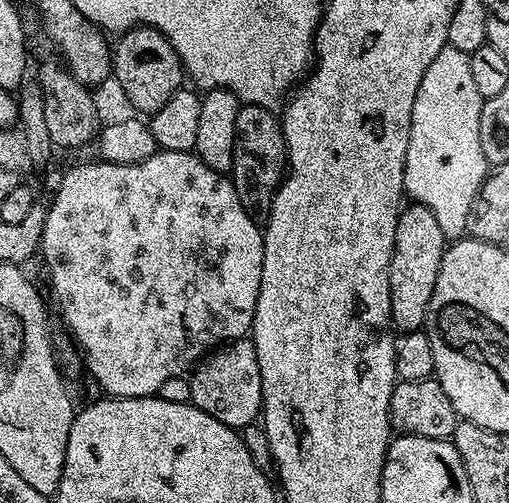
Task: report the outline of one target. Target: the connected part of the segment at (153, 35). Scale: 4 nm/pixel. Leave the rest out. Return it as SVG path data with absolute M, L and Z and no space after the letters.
M145 26L129 28L115 40L118 41L113 41L112 44L112 76L124 86L135 113L158 112L184 84L182 60L176 54L172 42L168 42L160 30Z

